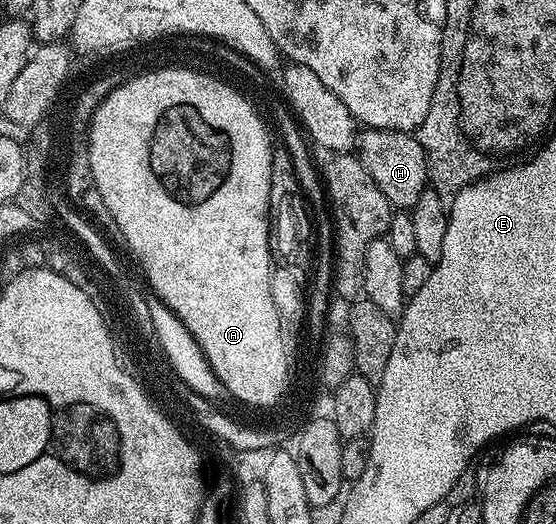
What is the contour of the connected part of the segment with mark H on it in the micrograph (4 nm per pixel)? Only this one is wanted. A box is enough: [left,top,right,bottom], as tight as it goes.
[357,127,428,209]

